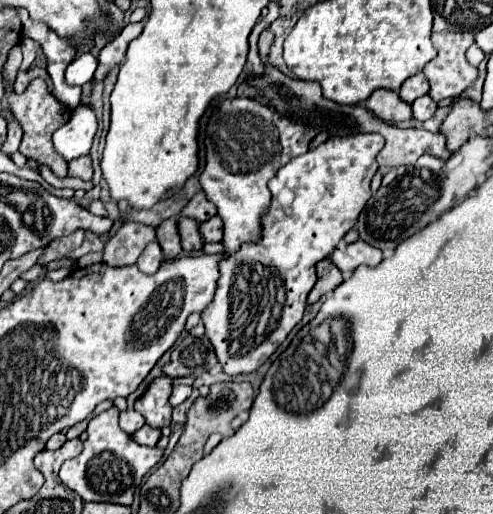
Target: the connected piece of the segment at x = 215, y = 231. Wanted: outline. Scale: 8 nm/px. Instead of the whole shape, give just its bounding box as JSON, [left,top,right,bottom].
[200,215,224,243]

